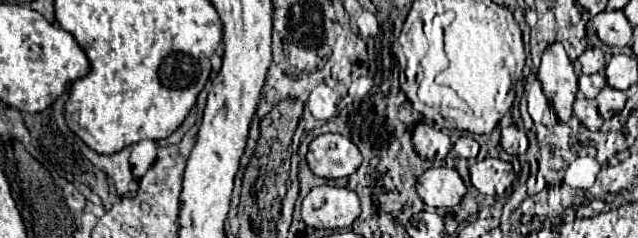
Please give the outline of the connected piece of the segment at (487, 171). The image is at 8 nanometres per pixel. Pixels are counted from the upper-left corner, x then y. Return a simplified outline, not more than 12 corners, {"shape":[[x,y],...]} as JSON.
{"shape":[[487,157],[469,167],[471,183],[501,196],[516,174],[511,163]]}

